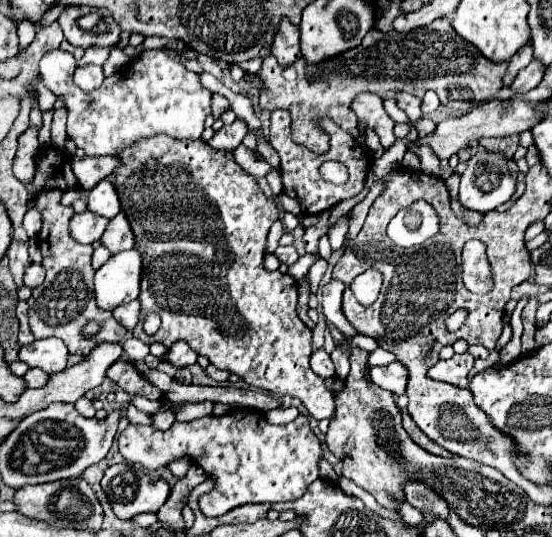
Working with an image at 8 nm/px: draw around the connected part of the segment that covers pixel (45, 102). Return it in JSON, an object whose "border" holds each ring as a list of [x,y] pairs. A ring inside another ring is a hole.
{"border":[[[42,76],[36,78],[36,90],[38,90],[38,104],[40,104],[40,110],[42,110],[42,112],[44,112],[44,110],[52,110],[56,96],[52,96],[52,94],[44,88]]]}

